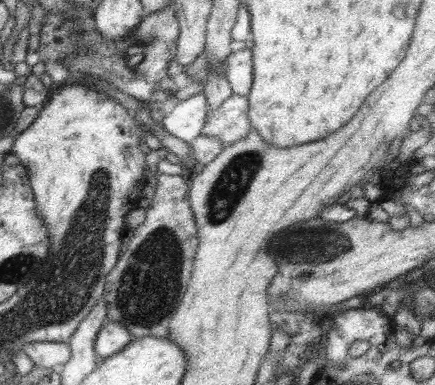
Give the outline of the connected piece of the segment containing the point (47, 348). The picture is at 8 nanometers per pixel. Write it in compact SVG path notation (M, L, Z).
M26 342L22 351L32 360L33 366L60 368L70 357L70 346L64 342Z

